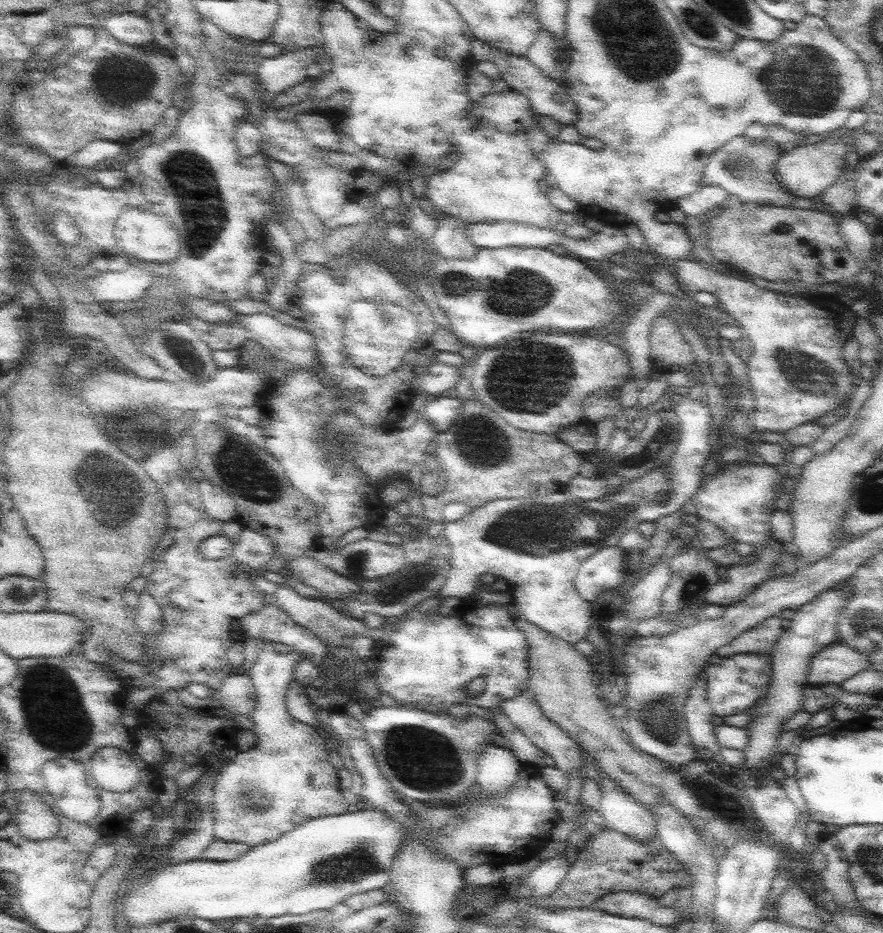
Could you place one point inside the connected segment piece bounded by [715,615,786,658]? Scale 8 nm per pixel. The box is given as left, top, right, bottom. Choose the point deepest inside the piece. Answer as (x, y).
(760, 640)

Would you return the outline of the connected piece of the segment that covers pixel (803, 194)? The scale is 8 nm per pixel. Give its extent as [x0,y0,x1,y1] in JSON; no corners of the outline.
[775,136,846,198]

